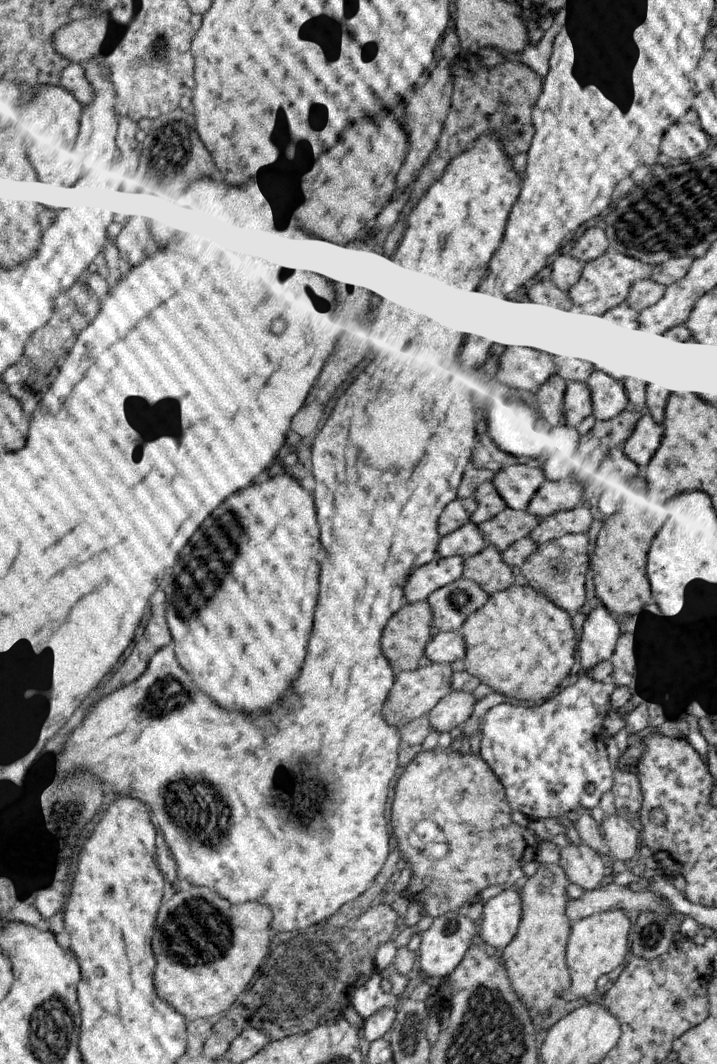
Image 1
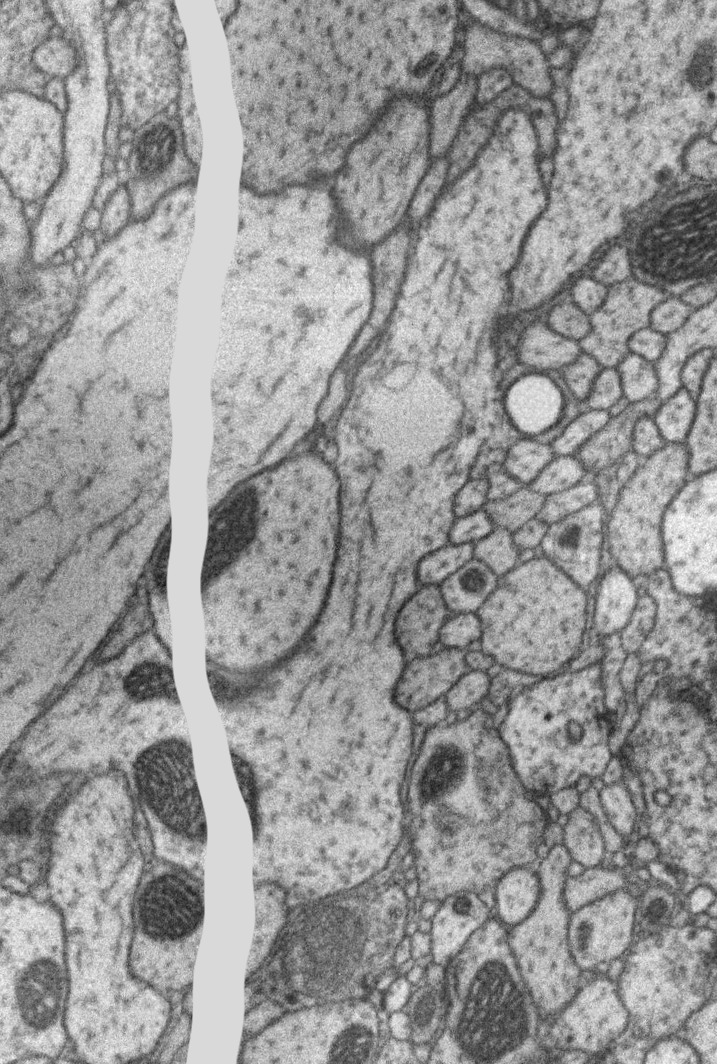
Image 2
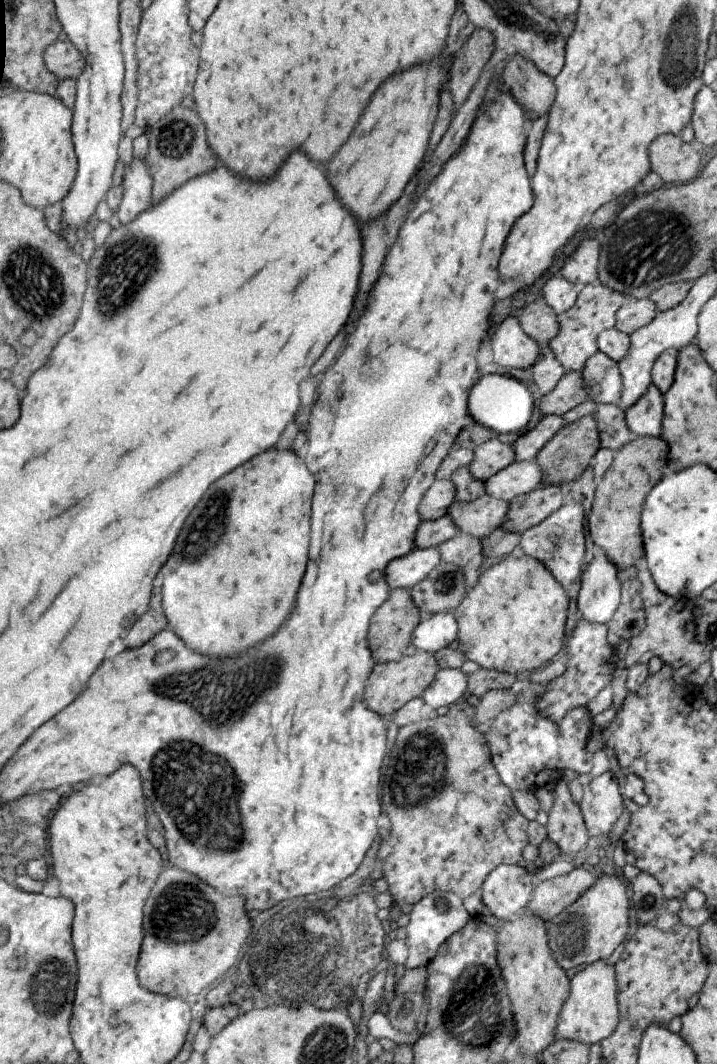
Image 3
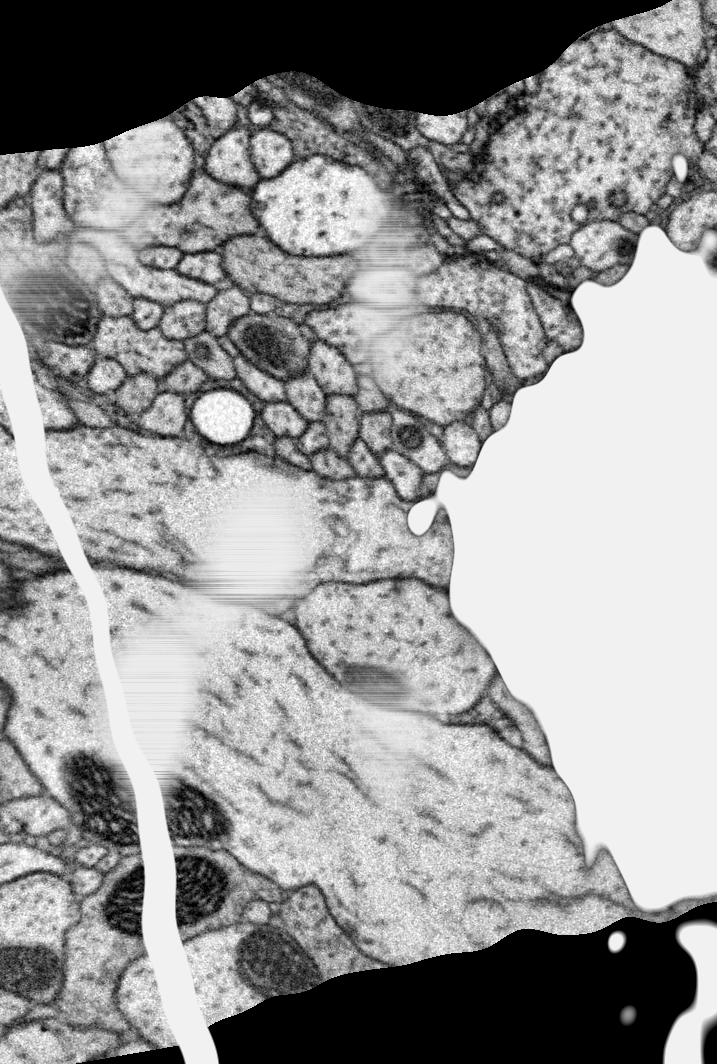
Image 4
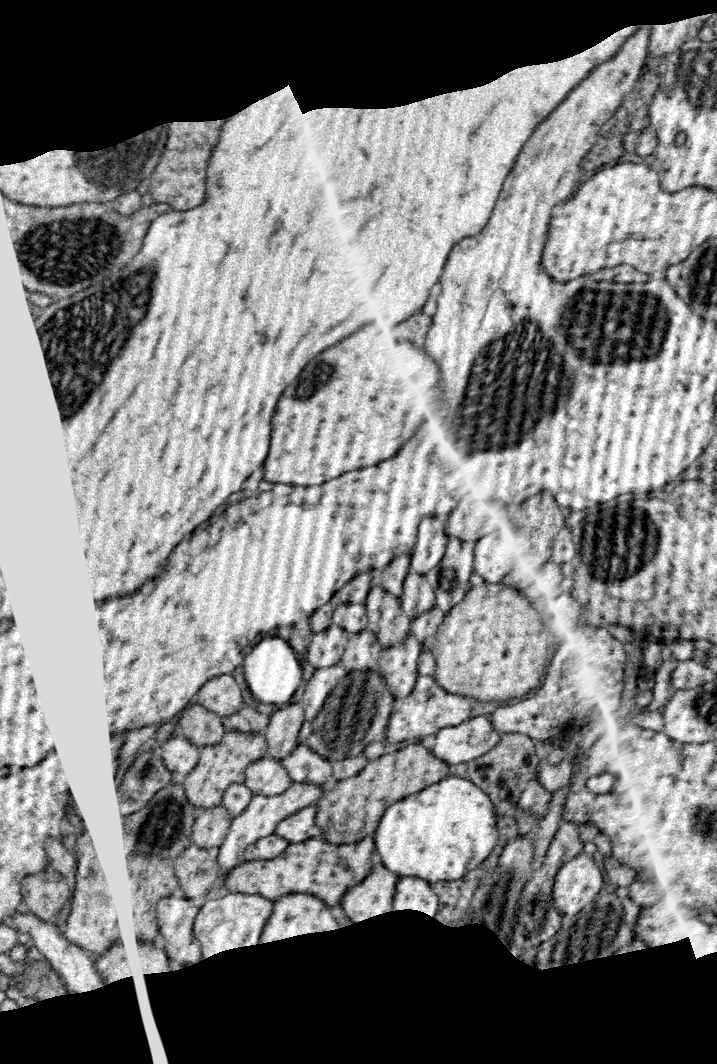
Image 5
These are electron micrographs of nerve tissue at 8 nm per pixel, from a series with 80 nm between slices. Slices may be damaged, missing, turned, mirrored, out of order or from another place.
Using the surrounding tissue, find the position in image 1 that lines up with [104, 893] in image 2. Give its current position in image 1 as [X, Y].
[118, 923]

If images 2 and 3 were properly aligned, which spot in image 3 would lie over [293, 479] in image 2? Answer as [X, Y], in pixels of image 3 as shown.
[266, 479]

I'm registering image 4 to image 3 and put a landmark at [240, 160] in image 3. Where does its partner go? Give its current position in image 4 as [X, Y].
[4, 714]

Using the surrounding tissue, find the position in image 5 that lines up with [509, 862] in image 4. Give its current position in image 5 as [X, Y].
[390, 175]

